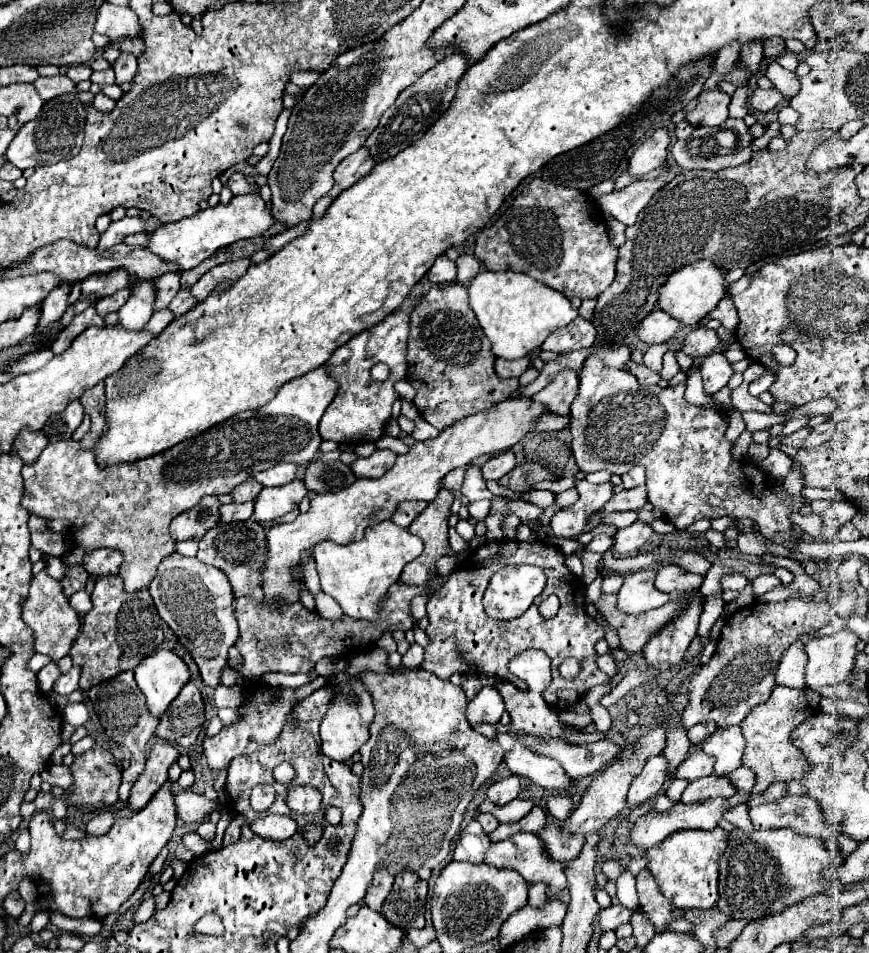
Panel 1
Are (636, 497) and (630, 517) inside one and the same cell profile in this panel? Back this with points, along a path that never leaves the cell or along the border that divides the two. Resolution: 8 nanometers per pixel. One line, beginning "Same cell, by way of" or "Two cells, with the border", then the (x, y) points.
Two cells, with the border (605, 514), (626, 511), (638, 511)

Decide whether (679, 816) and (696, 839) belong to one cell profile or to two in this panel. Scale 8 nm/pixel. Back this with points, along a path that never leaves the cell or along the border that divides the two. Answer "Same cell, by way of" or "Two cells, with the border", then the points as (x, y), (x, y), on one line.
Two cells, with the border (644, 851), (646, 849), (655, 847), (657, 844), (662, 844), (667, 839), (667, 836), (670, 836), (675, 832), (688, 829), (711, 831), (719, 825)

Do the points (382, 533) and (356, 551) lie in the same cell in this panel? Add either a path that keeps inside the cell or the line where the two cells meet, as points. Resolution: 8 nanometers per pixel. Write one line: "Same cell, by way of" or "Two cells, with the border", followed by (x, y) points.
Same cell, by way of (361, 548)

